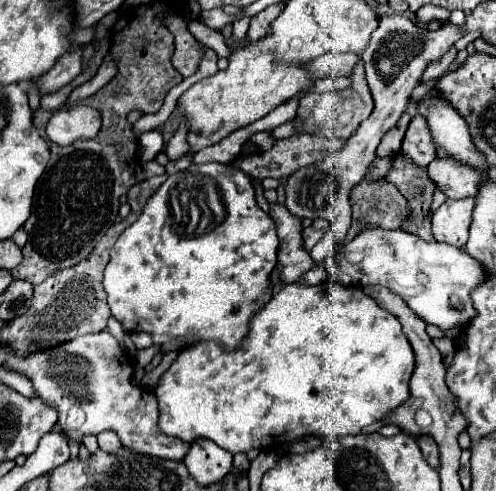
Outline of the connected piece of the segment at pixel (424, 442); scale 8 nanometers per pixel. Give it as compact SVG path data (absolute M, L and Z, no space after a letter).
M417 436L417 444L421 448L423 458L431 468L439 468L439 448L431 436Z

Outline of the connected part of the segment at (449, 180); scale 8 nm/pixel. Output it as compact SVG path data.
M435 158L427 166L427 174L433 184L451 200L475 196L479 188L479 176L475 174L475 170L459 166L457 162L447 162L443 158Z

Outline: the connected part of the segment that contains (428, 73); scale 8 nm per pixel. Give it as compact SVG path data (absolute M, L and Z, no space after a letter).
M449 48L447 54L443 54L439 60L429 62L427 68L423 70L423 78L421 78L421 80L423 80L423 82L429 82L429 80L441 78L441 76L449 70L449 64L455 60L455 54L457 54L457 50L455 50L455 48Z

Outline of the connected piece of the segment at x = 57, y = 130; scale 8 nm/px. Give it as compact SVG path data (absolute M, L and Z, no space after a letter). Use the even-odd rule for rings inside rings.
M67 106L57 110L47 122L47 136L59 146L69 146L79 138L95 138L101 128L101 116L91 106Z

